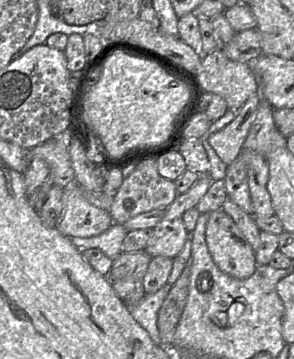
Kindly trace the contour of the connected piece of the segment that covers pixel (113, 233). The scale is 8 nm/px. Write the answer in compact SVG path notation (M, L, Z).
M122 224L113 225L100 235L93 237L71 237L72 243L83 253L90 248L97 248L112 260L122 252L123 241L128 234L128 229Z

